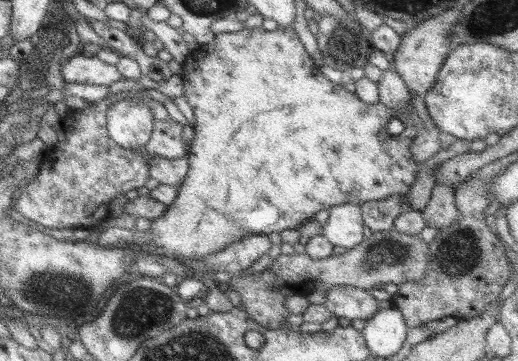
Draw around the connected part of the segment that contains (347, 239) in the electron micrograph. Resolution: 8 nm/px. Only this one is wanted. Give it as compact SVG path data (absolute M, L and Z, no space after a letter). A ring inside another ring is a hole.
M340 204L332 206L329 211L330 218L326 225L321 227L319 235L334 247L344 247L348 250L362 243L365 238L360 204Z

